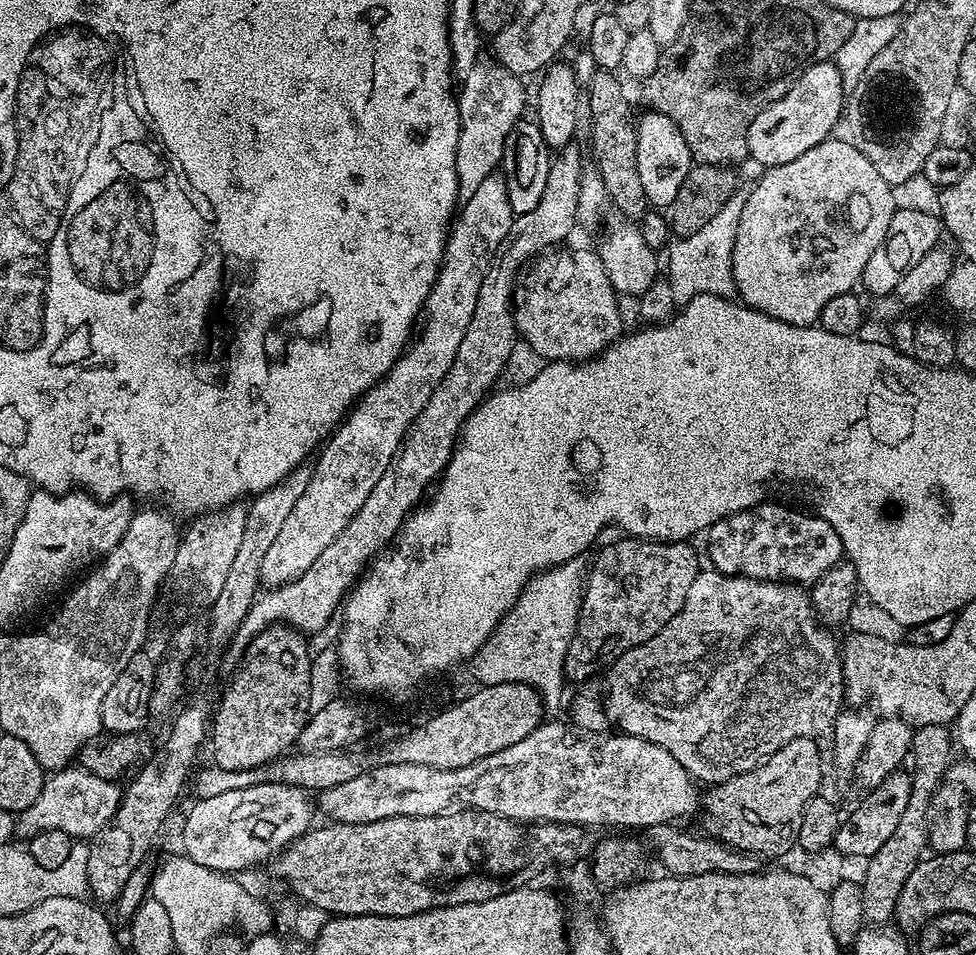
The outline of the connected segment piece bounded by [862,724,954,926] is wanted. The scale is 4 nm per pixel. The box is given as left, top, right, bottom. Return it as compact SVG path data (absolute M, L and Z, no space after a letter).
M943 724L919 726L912 734L912 751L910 764L916 767L911 773L912 789L910 802L906 806L902 819L898 821L894 834L868 861L868 869L862 879L862 910L864 919L869 925L887 925L896 915L898 894L902 894L902 886L906 886L906 878L914 874L914 870L925 859L929 851L929 823L933 813L933 798L947 770L954 761L954 736Z

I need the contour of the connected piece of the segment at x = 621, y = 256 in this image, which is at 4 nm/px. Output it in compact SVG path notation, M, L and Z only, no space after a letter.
M588 166L580 175L578 220L581 225L596 224L603 216L605 236L600 240L598 251L606 266L606 274L610 278L610 282L615 284L621 293L629 292L632 298L638 298L643 292L650 290L650 286L658 278L658 272L656 272L658 253L650 246L646 246L639 225L628 220L613 207L600 173L595 167Z

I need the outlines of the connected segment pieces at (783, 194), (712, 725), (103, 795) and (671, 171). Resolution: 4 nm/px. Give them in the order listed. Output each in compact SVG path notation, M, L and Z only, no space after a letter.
M829 138L824 140L814 150L806 150L806 154L794 158L794 162L786 162L782 166L774 166L763 173L765 176L757 182L744 197L742 206L742 218L738 222L738 234L734 242L734 254L732 255L732 273L736 283L736 296L748 307L766 314L770 318L778 318L787 324L802 326L803 328L815 325L819 321L822 310L826 307L826 302L838 298L838 294L846 294L853 291L863 281L866 262L878 250L878 245L882 243L882 238L886 238L886 230L890 227L890 218L896 212L898 201L894 193L893 185L887 184L874 170L870 158L862 154L850 142L843 138Z
M701 570L694 578L694 586L690 586L690 594L686 594L686 602L684 608L678 614L674 614L674 618L670 618L670 622L666 622L666 626L662 626L662 630L658 630L658 634L654 634L654 638L650 638L646 642L642 642L638 646L634 646L630 650L626 650L620 656L617 656L612 661L608 672L608 700L606 696L606 715L621 733L625 735L637 736L638 738L646 739L648 742L654 742L657 746L662 746L662 749L668 750L670 754L681 763L692 779L696 782L705 780L705 785L711 786L713 784L721 784L730 778L734 778L738 774L742 774L746 770L755 768L761 760L768 759L769 756L775 754L778 750L782 750L782 746L786 746L788 742L794 742L796 738L806 738L807 736L816 738L819 737L819 732L827 733L832 728L836 721L836 717L842 711L842 705L845 703L846 697L844 694L844 671L842 670L842 662L840 661L840 654L842 651L841 645L836 644L836 640L831 631L825 628L816 615L812 612L812 602L809 593L805 591L801 585L798 584L782 584L774 580L755 580L754 578L746 578L745 576L727 576L715 570Z
M69 766L56 770L45 779L42 794L26 811L19 813L16 821L16 836L31 838L42 831L62 830L73 838L92 838L113 823L120 806L122 788L117 781L107 780L87 772L83 766Z
M648 110L645 113L636 125L638 177L649 205L656 210L666 210L674 198L678 198L678 190L682 190L682 182L694 161L690 146L686 146L686 138L682 138L682 130L678 130L670 118L661 112Z

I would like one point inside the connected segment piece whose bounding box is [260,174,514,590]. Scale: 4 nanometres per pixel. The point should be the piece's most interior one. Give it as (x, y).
(353, 459)

